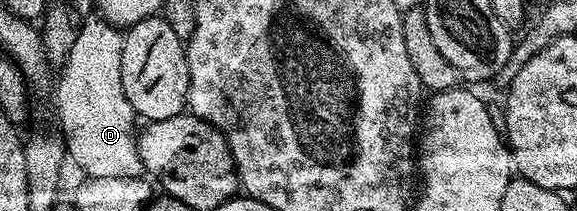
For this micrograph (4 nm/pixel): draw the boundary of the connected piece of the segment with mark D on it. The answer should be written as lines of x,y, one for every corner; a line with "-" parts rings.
100,17
84,20
77,39
70,48
68,57
58,70
59,82
55,85
55,113
59,116
59,129
67,144
67,153
88,178
99,177
140,177
144,174
137,136
137,114
124,93
121,83
122,32

